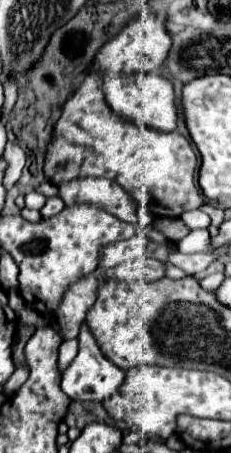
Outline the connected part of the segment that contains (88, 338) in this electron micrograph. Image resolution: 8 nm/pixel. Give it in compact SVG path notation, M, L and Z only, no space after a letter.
M87 322L81 324L79 332L79 354L75 360L63 370L61 374L61 390L71 398L71 400L81 400L81 402L101 402L103 398L109 398L109 394L117 392L117 386L121 386L125 378L125 372L117 366L113 366L103 352L99 350Z

